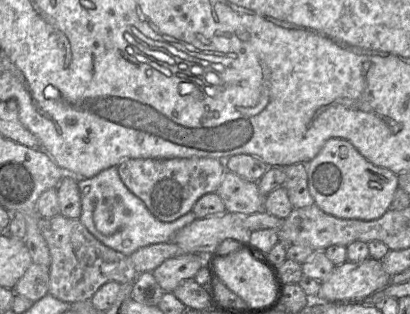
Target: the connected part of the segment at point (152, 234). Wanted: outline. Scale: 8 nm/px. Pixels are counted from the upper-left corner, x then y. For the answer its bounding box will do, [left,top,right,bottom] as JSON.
[78,166,196,256]

